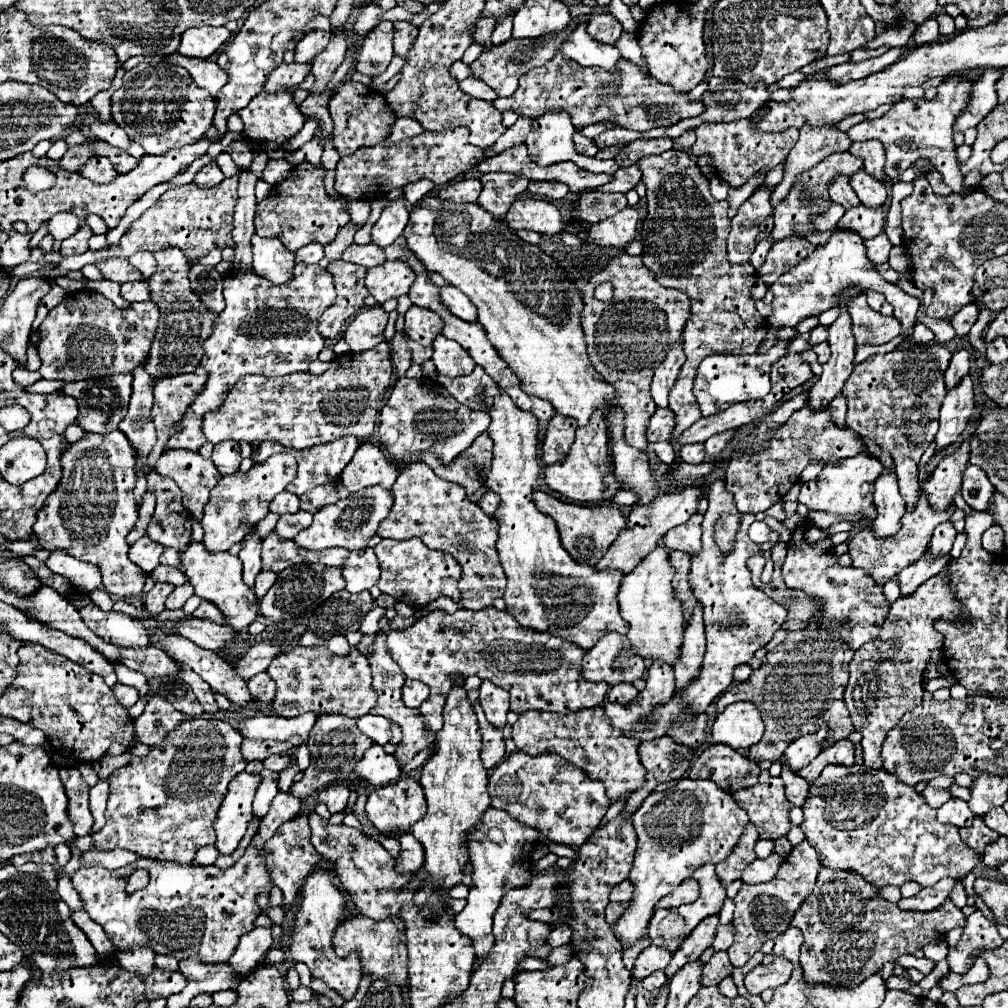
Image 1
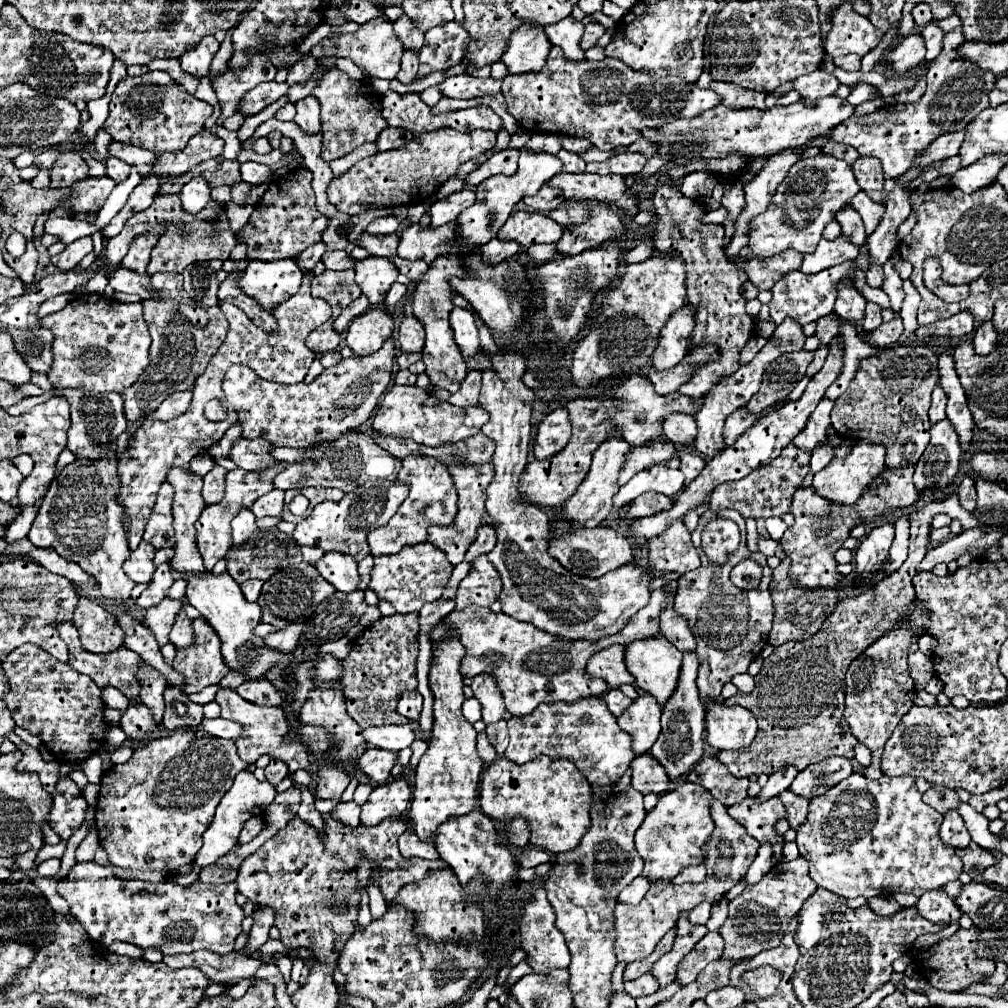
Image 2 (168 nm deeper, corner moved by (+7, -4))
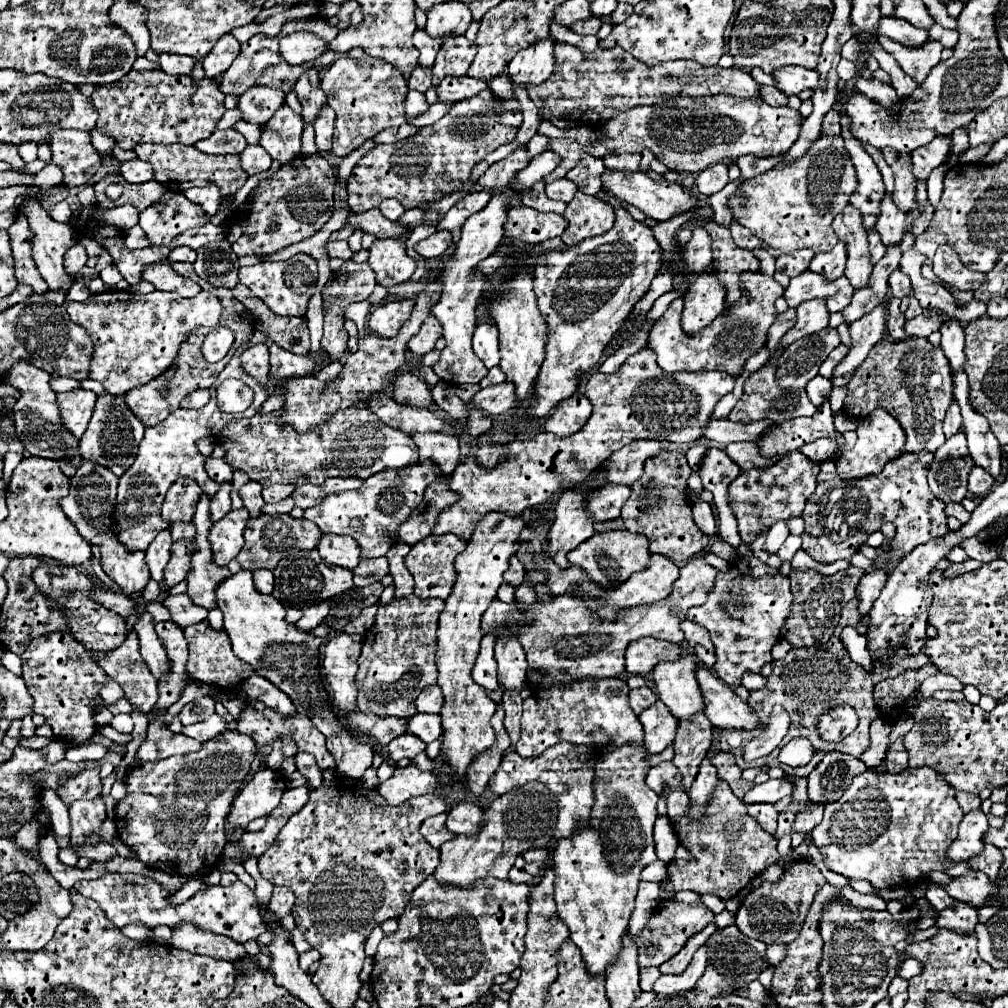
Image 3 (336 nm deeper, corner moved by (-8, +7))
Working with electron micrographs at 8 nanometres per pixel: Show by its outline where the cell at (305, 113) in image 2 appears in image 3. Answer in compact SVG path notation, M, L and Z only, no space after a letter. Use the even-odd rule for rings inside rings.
M324 105L320 107L320 115L314 121L314 129L316 129L316 147L320 153L330 151L332 147L332 131L334 131L334 117L336 113L332 111L332 107Z

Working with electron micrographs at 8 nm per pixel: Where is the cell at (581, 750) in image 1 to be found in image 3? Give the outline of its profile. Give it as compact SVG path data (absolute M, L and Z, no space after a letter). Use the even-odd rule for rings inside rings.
M586 679L576 687L550 687L532 693L524 701L522 711L522 737L514 745L522 757L538 757L544 749L568 741L596 745L600 749L612 751L622 745L640 745L644 741L642 725L636 713L628 705L628 691L624 679Z

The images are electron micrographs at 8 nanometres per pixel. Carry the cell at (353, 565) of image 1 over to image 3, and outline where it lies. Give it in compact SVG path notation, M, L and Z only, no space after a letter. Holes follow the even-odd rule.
M322 535L318 543L320 557L330 563L344 569L354 569L360 563L360 545L346 535Z

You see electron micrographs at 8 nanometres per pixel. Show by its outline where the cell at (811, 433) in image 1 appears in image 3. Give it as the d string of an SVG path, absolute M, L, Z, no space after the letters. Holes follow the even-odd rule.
M800 451L782 455L780 461L776 461L776 465L772 467L742 471L728 485L730 507L738 519L742 541L752 543L754 537L762 531L762 527L770 527L780 519L790 519L792 515L800 515L806 499L816 489L818 471L820 471L820 463L812 463L812 459L804 459Z

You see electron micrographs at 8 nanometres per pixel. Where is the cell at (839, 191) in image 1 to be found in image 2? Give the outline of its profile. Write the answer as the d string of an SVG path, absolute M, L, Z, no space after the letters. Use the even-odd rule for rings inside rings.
M845 206L837 212L837 222L841 224L845 238L863 250L863 246L867 242L867 234L865 234L865 228L863 228L861 216L857 212L853 212L851 206Z

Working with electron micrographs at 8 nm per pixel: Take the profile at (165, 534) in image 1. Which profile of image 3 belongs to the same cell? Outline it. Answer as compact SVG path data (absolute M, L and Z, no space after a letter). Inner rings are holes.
M180 477L166 493L166 499L162 503L162 519L168 525L190 523L200 493L202 489L194 479Z

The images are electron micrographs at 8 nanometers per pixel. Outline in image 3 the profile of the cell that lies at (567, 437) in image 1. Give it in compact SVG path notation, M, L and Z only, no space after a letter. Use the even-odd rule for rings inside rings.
M576 393L558 403L556 411L548 417L544 427L548 433L554 433L556 437L570 437L586 425L590 413L592 413L592 405L586 399L586 395Z

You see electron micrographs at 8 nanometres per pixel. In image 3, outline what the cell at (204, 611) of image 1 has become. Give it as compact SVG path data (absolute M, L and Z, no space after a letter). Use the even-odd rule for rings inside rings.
M200 621L196 625L190 625L190 627L184 627L184 635L188 639L188 673L196 679L196 681L204 681L204 683L214 683L222 689L228 689L228 687L234 687L238 685L240 681L244 681L246 677L250 677L254 671L248 663L244 663L242 659L238 659L234 653L232 653L232 645L230 645L230 637L224 629L216 631L210 627L208 621Z

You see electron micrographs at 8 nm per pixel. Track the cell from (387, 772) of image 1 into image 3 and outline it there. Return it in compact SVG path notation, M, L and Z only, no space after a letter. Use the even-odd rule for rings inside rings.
M410 733L398 735L396 739L392 739L392 743L386 745L386 753L392 761L400 761L404 757L414 759L424 749L426 749L426 743L420 741L416 735L410 735Z

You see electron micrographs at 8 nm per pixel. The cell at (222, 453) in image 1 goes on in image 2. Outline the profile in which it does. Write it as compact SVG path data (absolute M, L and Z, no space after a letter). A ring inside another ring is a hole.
M217 466L203 478L203 490L201 490L201 496L205 500L205 506L211 506L211 504L217 504L223 500L225 496L225 474L227 470Z

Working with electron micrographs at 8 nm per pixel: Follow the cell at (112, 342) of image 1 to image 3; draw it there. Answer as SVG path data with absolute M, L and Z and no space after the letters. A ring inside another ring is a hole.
M112 290L104 292L104 302L94 301L94 297L84 302L66 299L66 311L94 341L88 377L100 381L108 393L122 395L164 373L172 365L180 343L192 329L200 325L218 327L222 303L208 291L200 291L200 295L192 299L180 299L176 293L164 291L140 295Z

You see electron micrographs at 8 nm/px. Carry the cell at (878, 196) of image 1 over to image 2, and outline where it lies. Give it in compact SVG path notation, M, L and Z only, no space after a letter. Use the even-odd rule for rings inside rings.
M859 192L859 194L853 196L851 206L859 212L859 216L861 216L863 224L865 224L865 232L867 232L867 236L871 236L875 232L877 224L881 222L883 214L885 214L883 204L877 204L865 192Z

